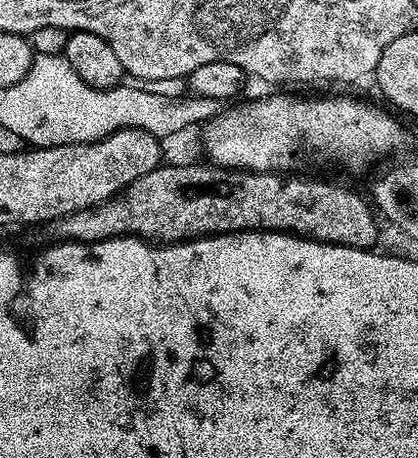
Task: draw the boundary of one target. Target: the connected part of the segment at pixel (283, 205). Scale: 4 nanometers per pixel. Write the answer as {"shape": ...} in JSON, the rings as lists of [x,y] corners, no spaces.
{"shape":[[[204,163],[156,167],[114,197],[56,220],[50,231],[61,240],[74,243],[93,243],[119,235],[135,235],[157,244],[183,243],[186,239],[235,231],[287,231],[334,245],[365,249],[377,246],[377,212],[356,191],[347,191],[324,179],[303,179],[300,175],[283,179],[283,174],[275,171],[237,171],[234,167]]]}

